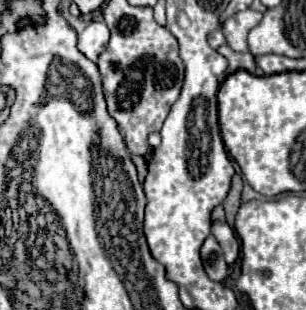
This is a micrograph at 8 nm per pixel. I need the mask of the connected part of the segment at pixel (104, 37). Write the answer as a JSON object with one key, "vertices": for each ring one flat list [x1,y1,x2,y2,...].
{"vertices":[[89,22,89,26,79,34,79,50,91,60,97,62,99,54,107,48,109,42,109,28,105,22]]}

